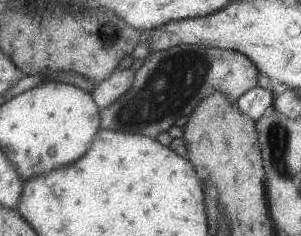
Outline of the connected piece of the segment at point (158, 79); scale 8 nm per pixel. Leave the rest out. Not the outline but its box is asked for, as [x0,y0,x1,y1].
[100,45,259,139]

